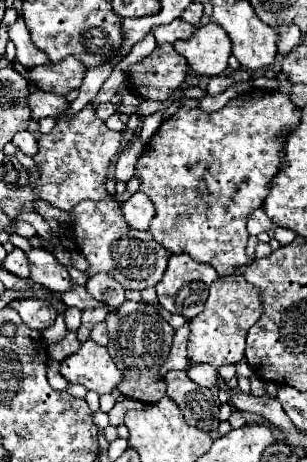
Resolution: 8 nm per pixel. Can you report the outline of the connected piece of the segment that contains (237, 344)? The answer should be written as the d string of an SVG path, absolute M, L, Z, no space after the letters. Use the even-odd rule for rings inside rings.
M225 275L213 281L209 289L209 297L199 315L191 319L191 335L189 335L189 363L209 363L213 367L221 367L227 363L237 363L243 359L245 337L251 325L261 317L261 299L255 287L251 287L243 275Z

